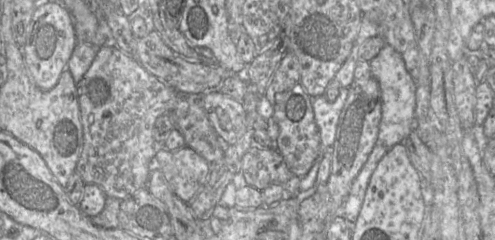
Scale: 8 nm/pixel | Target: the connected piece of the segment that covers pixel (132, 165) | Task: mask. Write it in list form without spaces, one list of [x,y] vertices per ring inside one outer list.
[[[106,44],[98,49],[96,57],[81,81],[77,84],[77,94],[79,100],[80,120],[82,124],[82,149],[75,171],[80,175],[85,184],[98,185],[107,197],[123,200],[134,194],[141,188],[147,187],[150,172],[154,165],[154,156],[158,143],[153,138],[153,127],[156,119],[164,114],[172,113],[178,102],[178,92],[161,82],[157,77],[150,74],[133,56],[128,56],[114,44]]]

